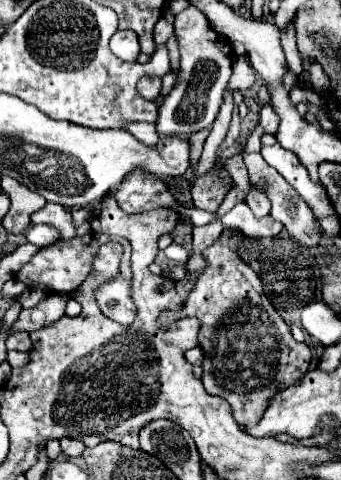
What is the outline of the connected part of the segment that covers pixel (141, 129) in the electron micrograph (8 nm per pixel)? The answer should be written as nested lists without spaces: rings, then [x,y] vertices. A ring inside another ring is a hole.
[[[140,122],[140,124],[136,124],[136,126],[130,126],[128,132],[130,132],[130,134],[140,134],[138,140],[144,142],[144,144],[150,142],[150,146],[156,146],[156,140],[160,140],[158,134],[152,130],[152,124],[142,124],[142,122]]]

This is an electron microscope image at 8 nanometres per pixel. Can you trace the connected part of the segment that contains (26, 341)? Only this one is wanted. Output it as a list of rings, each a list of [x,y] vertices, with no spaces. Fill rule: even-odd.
[[[16,332],[8,336],[8,350],[20,350],[20,352],[30,352],[32,350],[32,340],[28,332]]]

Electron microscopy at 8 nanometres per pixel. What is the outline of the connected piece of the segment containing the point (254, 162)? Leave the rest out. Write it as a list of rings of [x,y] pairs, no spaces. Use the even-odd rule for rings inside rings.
[[[240,150],[244,164],[250,174],[250,182],[264,190],[270,198],[270,216],[282,224],[316,224],[316,216],[312,208],[304,202],[304,198],[288,186],[288,182],[272,170],[258,152],[244,152]]]

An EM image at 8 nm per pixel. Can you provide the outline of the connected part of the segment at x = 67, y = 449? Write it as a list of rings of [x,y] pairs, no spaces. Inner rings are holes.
[[[62,438],[60,440],[60,448],[62,448],[62,452],[66,454],[66,456],[70,456],[70,458],[76,458],[76,456],[80,456],[82,452],[84,452],[84,444],[80,442],[80,440],[72,440],[72,438]]]

